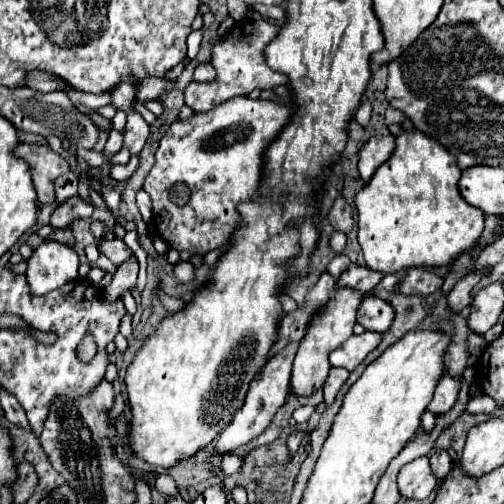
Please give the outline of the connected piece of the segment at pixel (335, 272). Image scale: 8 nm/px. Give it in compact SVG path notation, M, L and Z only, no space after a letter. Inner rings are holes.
M339 254L329 263L327 271L337 279L349 264L349 258L344 254Z

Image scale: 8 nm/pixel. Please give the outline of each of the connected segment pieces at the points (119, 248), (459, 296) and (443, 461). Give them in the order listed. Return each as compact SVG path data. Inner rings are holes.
M115 238L115 240L103 240L99 246L99 252L101 254L105 254L111 262L115 262L115 264L121 264L121 262L125 262L125 258L129 258L131 256L131 250L129 250L129 246L123 242L123 240L119 240L119 238Z
M489 268L479 270L479 272L475 272L475 274L471 274L471 276L461 278L461 280L455 284L455 288L449 292L449 296L447 296L447 308L449 308L451 312L459 314L465 306L469 306L469 302L471 302L471 296L469 296L471 288L473 288L487 272L489 272Z
M435 450L435 454L431 454L429 458L429 464L431 464L431 474L437 478L437 482L441 482L451 470L451 458L447 450Z

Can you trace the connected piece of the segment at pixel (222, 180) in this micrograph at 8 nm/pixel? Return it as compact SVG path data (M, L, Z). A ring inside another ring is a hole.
M235 96L213 110L193 114L187 120L175 120L171 128L163 134L159 142L159 150L155 154L155 164L145 178L143 190L151 196L153 206L153 222L159 236L177 252L189 254L207 254L209 250L221 248L229 238L231 232L239 224L237 204L249 202L257 198L259 184L261 184L261 156L263 150L271 144L271 140L283 130L291 118L293 110L287 106L279 106L269 100L253 100L249 96ZM175 182L185 182L191 188L191 200L187 206L175 206L169 200L169 190Z

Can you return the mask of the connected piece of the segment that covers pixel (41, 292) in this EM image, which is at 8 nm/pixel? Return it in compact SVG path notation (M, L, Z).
M45 240L27 260L27 284L33 296L45 296L51 290L77 278L79 258L73 248L61 242Z

